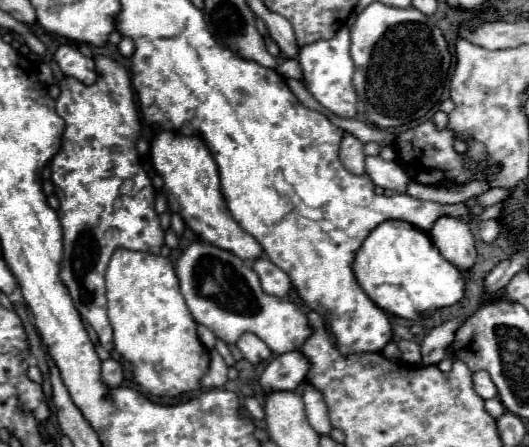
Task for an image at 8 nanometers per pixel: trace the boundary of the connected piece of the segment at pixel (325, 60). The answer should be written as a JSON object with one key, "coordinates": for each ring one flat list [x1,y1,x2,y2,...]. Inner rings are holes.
{"coordinates":[[342,26,334,38,330,40,318,40,310,46,300,48,300,66,304,72,304,82,310,94,330,112,342,116,342,118,354,118,356,116,356,90,352,86,354,76,354,62,350,58,350,32,348,26]]}

